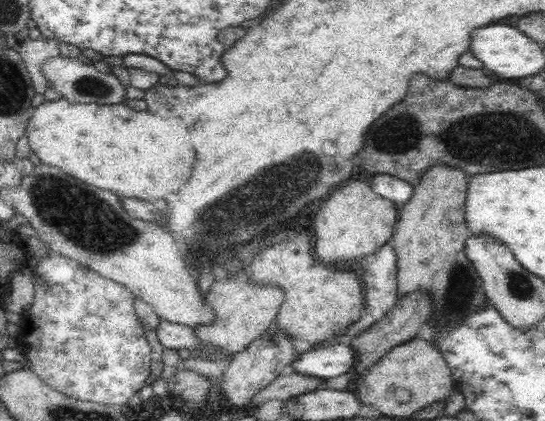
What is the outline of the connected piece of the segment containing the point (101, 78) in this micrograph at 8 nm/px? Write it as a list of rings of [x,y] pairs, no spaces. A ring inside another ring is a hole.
[[[77,57],[58,58],[48,61],[43,65],[43,73],[52,87],[57,89],[69,102],[95,103],[98,105],[121,104],[126,99],[125,86],[112,72],[105,73],[97,70],[92,64],[85,64]]]

